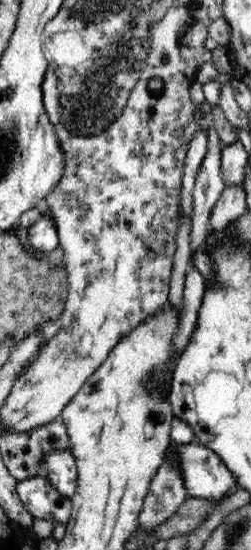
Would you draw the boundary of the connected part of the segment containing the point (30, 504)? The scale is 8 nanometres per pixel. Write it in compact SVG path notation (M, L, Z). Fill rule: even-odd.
M39 474L32 478L17 480L16 490L24 505L33 519L53 518L56 523L67 525L71 517L71 500L63 496L45 475Z

